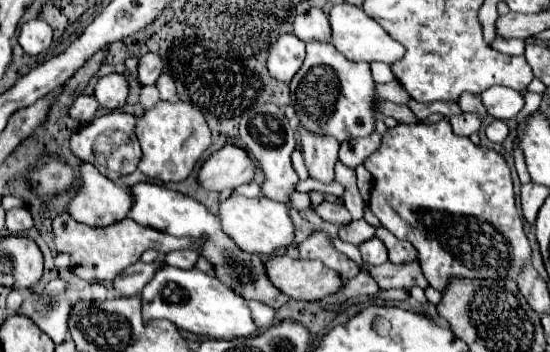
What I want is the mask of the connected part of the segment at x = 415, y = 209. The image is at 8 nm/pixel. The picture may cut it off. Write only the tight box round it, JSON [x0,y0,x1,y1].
[365,121,531,291]

